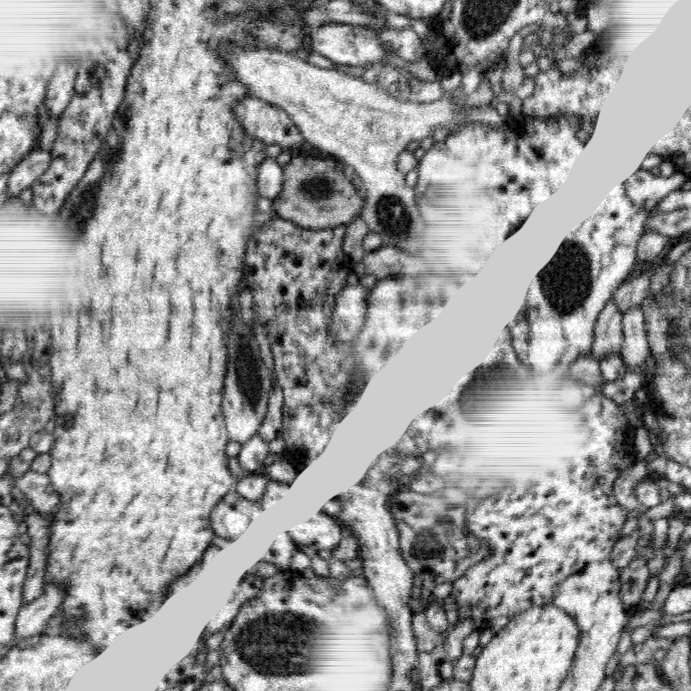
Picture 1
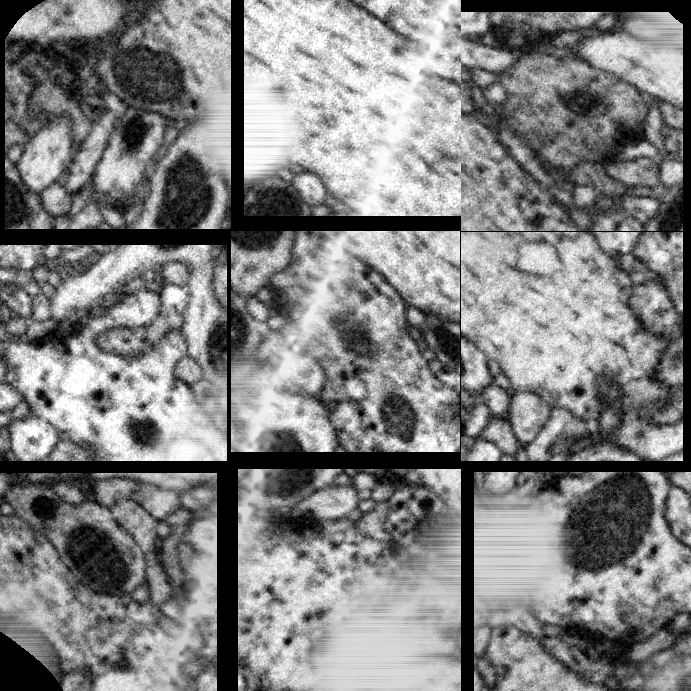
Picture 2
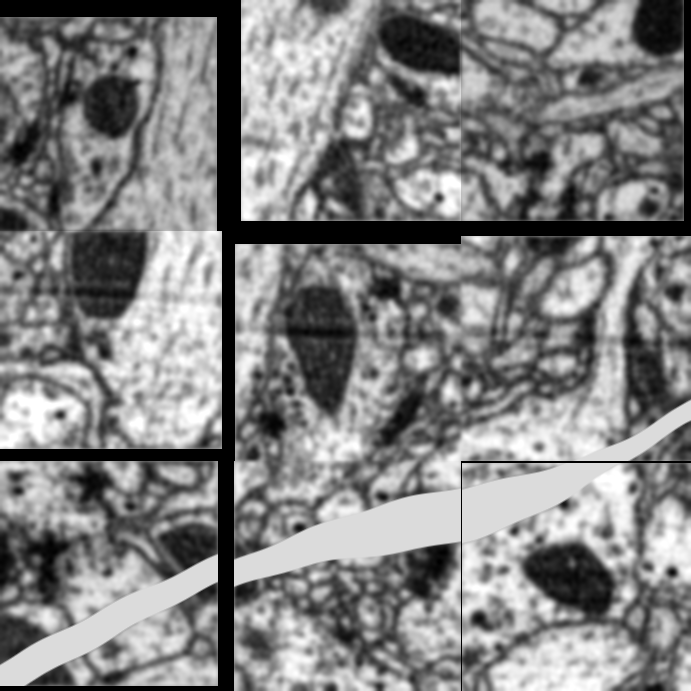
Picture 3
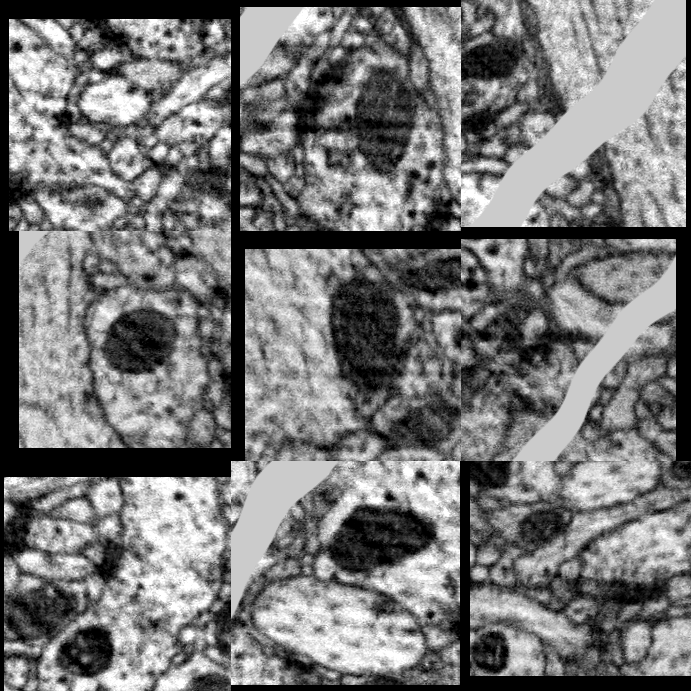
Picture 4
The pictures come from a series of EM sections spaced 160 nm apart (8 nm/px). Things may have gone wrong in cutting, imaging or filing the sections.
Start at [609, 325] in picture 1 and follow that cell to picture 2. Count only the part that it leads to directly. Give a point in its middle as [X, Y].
[159, 504]

